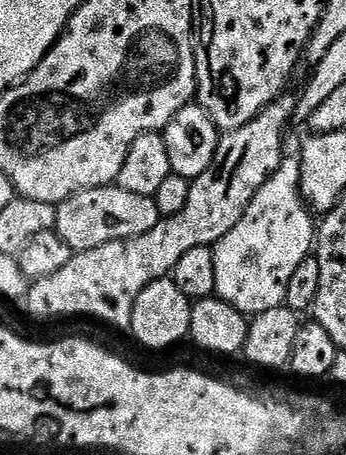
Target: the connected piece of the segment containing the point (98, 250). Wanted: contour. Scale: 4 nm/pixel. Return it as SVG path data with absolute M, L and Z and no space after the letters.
M283 94L259 116L223 135L218 142L214 165L193 180L188 206L184 206L180 214L159 219L148 234L107 244L98 242L87 252L74 254L66 266L56 270L56 274L41 277L26 293L27 314L38 320L54 320L57 316L99 316L118 328L129 329L134 303L143 288L154 280L167 279L188 250L217 244L236 222L240 222L252 198L281 166L286 127L295 116L295 97Z

